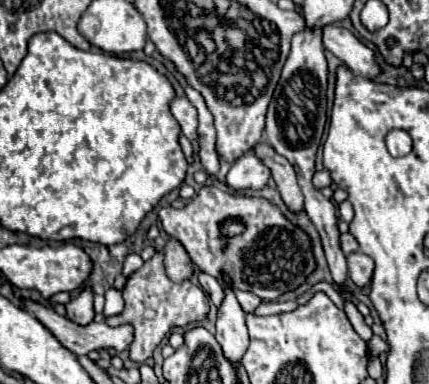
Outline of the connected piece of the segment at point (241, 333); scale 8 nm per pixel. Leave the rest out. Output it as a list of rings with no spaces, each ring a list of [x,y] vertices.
[[[222,279],[220,283],[224,287],[226,297],[218,311],[216,341],[220,343],[224,357],[236,367],[248,349],[248,331],[244,323],[244,311],[240,309],[234,291],[230,289],[230,279]]]

